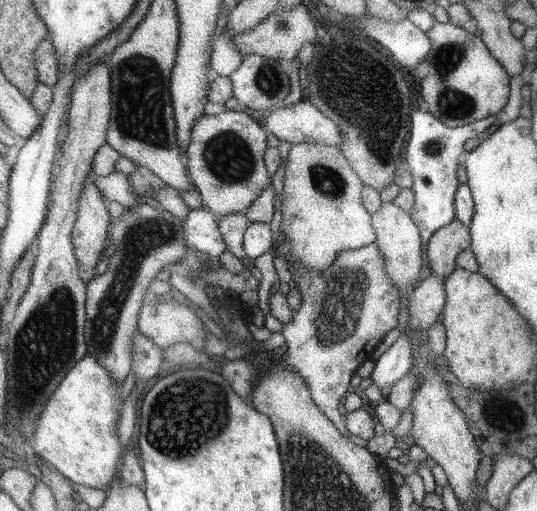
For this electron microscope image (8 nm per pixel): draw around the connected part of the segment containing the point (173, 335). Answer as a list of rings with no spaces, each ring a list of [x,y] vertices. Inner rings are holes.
[[[168,295],[166,303],[143,302],[138,311],[137,330],[159,348],[188,343],[203,349],[208,332],[190,307],[180,305]]]

